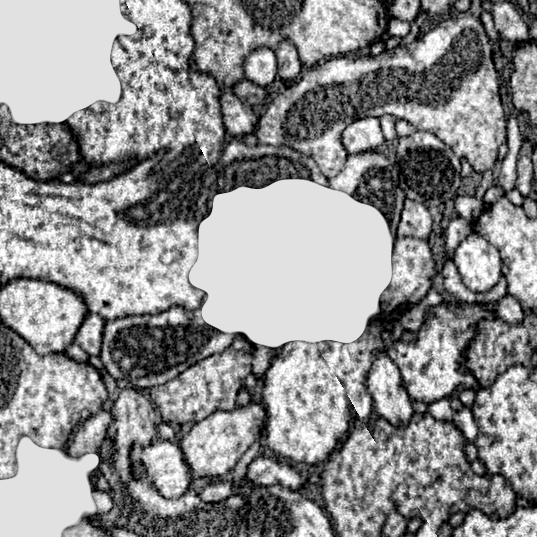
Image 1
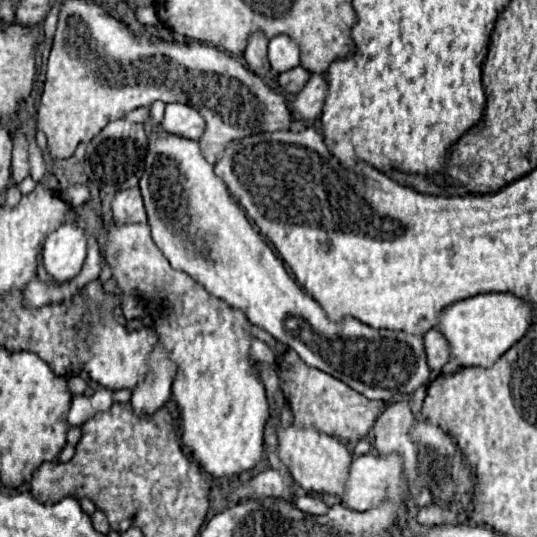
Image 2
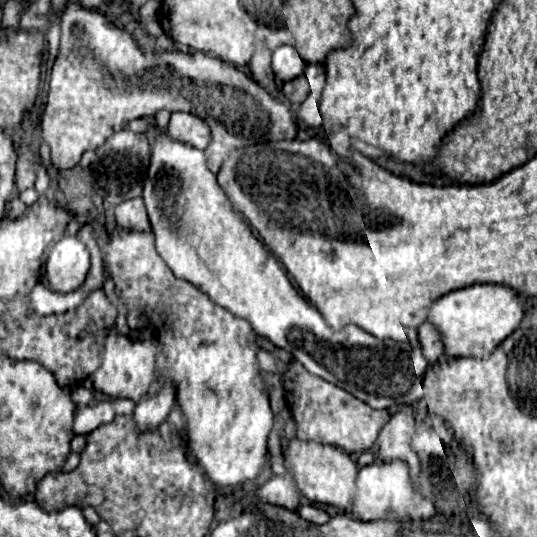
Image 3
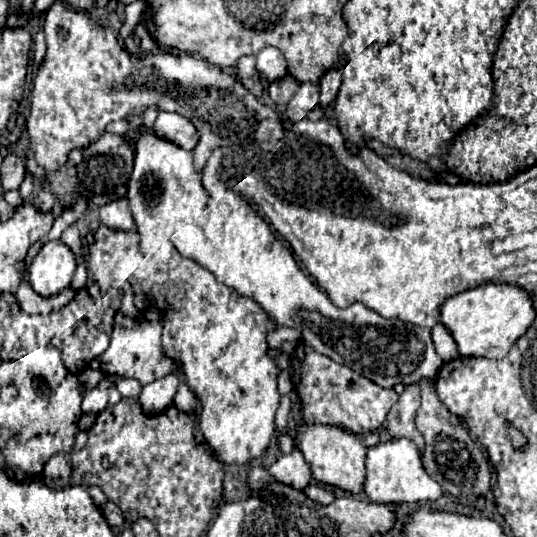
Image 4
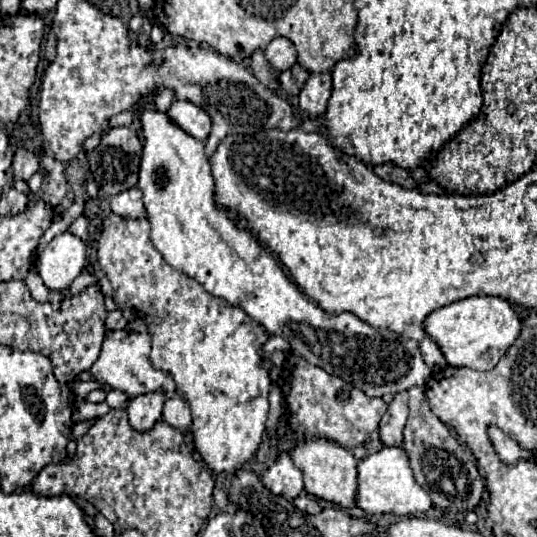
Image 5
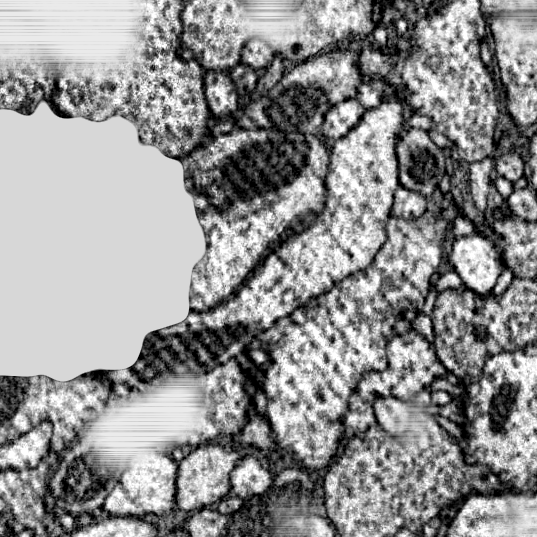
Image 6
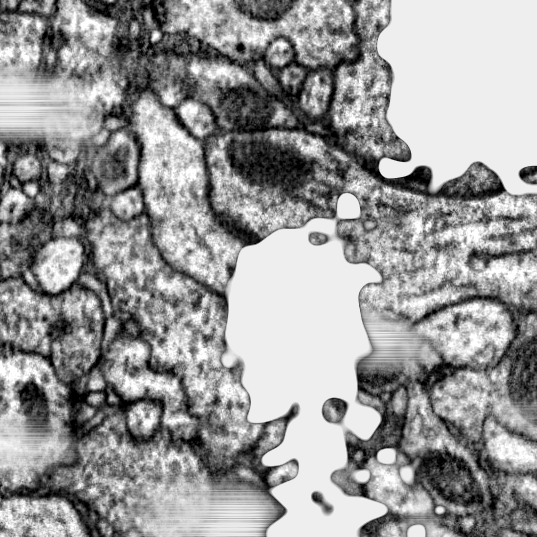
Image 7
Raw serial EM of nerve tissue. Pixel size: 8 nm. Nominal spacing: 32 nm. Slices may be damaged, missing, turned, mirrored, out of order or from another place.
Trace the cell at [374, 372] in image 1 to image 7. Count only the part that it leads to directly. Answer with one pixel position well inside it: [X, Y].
[143, 419]

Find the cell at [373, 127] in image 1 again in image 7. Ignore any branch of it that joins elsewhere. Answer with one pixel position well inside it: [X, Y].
[201, 120]

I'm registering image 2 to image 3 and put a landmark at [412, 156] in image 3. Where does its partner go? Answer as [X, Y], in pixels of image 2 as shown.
[416, 166]

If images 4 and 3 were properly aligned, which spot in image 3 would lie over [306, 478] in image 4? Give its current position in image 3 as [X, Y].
[299, 498]

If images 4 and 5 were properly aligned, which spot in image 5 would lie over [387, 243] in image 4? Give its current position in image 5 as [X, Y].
[376, 253]

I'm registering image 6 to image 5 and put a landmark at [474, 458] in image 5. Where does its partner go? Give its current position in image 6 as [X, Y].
[62, 458]

